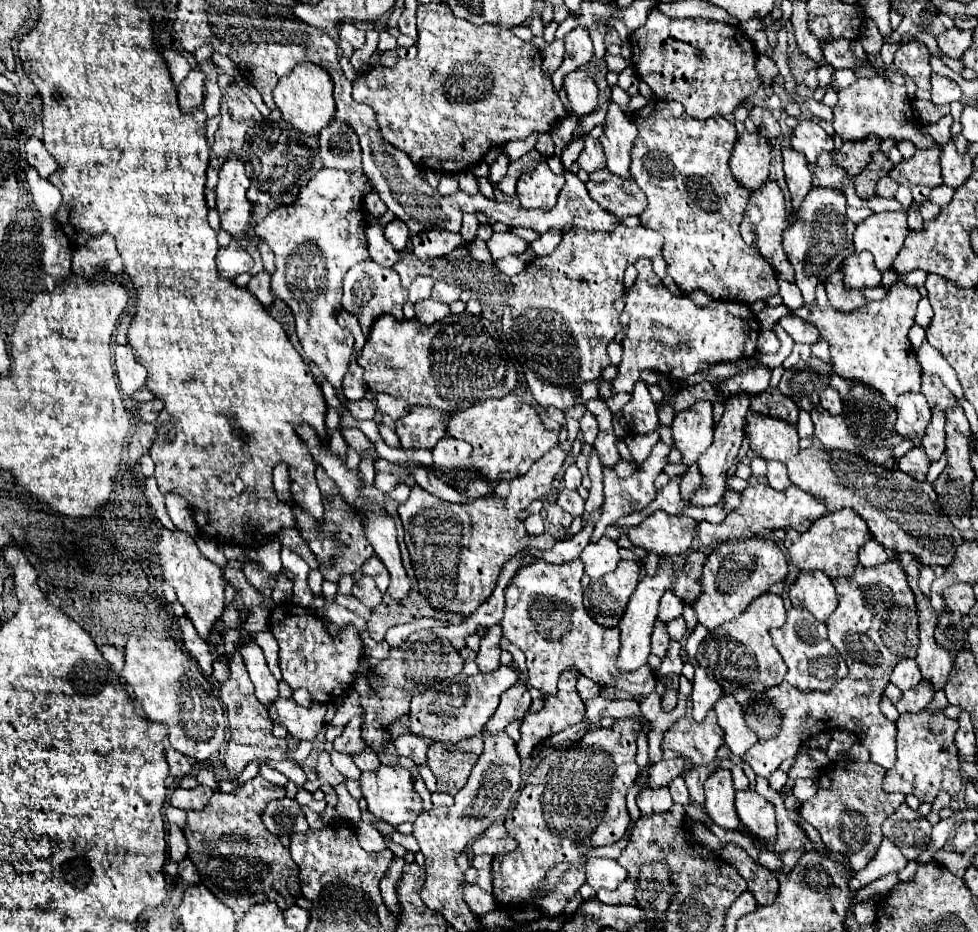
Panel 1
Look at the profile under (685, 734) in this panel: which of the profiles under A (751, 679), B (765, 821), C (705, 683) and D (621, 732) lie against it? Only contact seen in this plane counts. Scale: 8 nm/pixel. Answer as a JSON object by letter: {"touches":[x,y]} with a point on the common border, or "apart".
{"A":"apart","B":"apart","C":{"touches":[703,718]},"D":"apart"}

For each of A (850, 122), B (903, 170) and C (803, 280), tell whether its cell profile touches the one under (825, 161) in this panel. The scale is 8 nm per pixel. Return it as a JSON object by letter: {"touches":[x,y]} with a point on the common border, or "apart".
{"A":"apart","B":"apart","C":{"touches":[828,186]}}

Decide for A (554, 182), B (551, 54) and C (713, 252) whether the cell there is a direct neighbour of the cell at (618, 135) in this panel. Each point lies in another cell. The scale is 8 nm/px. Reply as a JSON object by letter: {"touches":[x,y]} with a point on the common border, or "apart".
{"A":"apart","B":"apart","C":{"touches":[632,145]}}

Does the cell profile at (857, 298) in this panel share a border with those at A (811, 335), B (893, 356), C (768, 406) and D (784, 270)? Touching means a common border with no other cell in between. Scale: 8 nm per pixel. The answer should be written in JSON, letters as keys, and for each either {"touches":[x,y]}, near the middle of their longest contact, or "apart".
{"A":"apart","B":{"touches":[838,309]},"C":"apart","D":"apart"}

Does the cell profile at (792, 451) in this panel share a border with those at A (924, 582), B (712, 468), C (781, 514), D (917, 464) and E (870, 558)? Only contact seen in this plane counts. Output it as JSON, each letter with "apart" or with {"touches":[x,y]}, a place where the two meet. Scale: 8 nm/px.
{"A":{"touches":[933,565]},"B":{"touches":[744,422]},"C":{"touches":[812,494]},"D":{"touches":[910,475]},"E":{"touches":[882,545]}}

